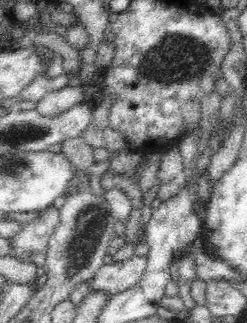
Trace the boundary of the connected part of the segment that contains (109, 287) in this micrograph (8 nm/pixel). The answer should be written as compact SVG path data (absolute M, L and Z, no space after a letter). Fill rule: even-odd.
M135 256L124 262L113 262L101 266L91 283L91 290L116 295L128 291L145 274L147 256Z

